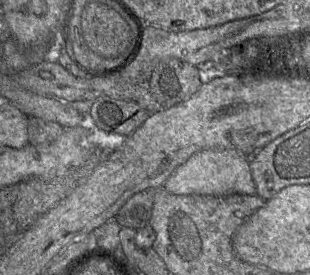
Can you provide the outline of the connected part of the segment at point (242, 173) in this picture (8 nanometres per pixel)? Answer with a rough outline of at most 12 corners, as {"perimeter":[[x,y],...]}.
{"perimeter":[[193,154],[163,188],[175,195],[257,195],[249,157]]}

